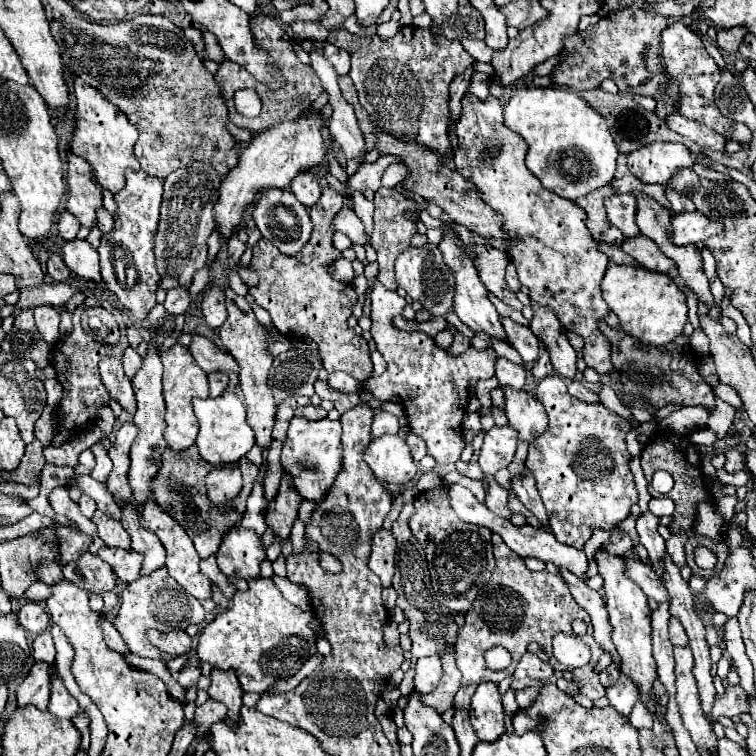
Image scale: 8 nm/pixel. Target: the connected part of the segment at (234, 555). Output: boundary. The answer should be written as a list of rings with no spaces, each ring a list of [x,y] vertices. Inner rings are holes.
[[[234,526],[222,538],[216,560],[218,568],[228,578],[254,580],[260,576],[260,564],[266,560],[266,548],[254,530]]]

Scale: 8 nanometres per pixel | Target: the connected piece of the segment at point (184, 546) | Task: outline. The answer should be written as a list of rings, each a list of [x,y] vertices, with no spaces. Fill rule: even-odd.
[[[150,500],[150,504],[142,504],[142,512],[138,512],[138,514],[140,514],[142,526],[148,528],[148,530],[152,530],[152,532],[160,538],[160,542],[164,544],[164,548],[166,548],[166,568],[168,568],[170,576],[172,576],[188,594],[192,594],[194,598],[198,598],[198,600],[208,598],[208,596],[212,594],[212,584],[210,584],[208,576],[200,572],[200,568],[198,568],[200,556],[198,556],[198,552],[196,552],[196,548],[192,546],[192,540],[190,540],[190,536],[184,532],[184,528],[182,528],[168,512],[164,512],[154,500]]]

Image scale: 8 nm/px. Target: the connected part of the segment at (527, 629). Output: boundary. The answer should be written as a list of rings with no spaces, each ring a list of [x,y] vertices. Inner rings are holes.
[[[492,534],[492,548],[494,548],[494,556],[496,556],[496,570],[494,570],[488,586],[476,596],[472,608],[466,612],[466,616],[464,616],[466,624],[458,630],[458,642],[454,646],[456,654],[458,654],[456,664],[462,672],[462,684],[454,696],[454,708],[468,710],[472,694],[480,682],[500,682],[500,680],[512,676],[516,664],[526,654],[526,646],[530,642],[542,644],[546,648],[546,654],[550,656],[550,664],[556,670],[564,670],[564,666],[552,654],[552,640],[558,632],[574,636],[574,632],[572,632],[574,620],[582,620],[588,626],[588,632],[580,638],[590,646],[590,652],[592,652],[592,658],[586,666],[582,666],[580,670],[572,670],[574,682],[580,684],[580,692],[584,696],[588,696],[590,700],[602,698],[606,692],[604,692],[602,684],[598,682],[598,676],[592,672],[592,668],[596,666],[596,662],[600,660],[604,650],[596,644],[596,640],[592,636],[594,628],[590,628],[590,616],[586,616],[586,610],[578,608],[576,600],[572,600],[570,590],[566,588],[566,582],[560,576],[554,576],[546,570],[534,572],[534,570],[526,568],[524,560],[518,558],[516,552],[510,552],[510,548],[498,548],[498,534]],[[492,646],[504,646],[512,654],[512,664],[502,672],[492,672],[484,662],[484,652]]]

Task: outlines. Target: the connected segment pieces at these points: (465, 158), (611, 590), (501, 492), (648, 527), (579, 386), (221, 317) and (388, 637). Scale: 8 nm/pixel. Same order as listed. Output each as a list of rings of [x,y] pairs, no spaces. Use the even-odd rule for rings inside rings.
[[[464,96],[462,116],[456,128],[456,172],[478,186],[482,200],[504,216],[504,228],[518,238],[510,248],[510,260],[516,264],[522,286],[530,290],[532,300],[552,306],[568,332],[584,338],[584,360],[588,368],[594,368],[598,374],[612,372],[610,342],[596,324],[608,312],[600,294],[600,280],[608,268],[608,258],[598,252],[586,228],[586,212],[576,202],[554,196],[534,180],[534,174],[524,164],[526,144],[504,126],[498,98],[478,100],[476,96]]]
[[[598,548],[596,554],[594,554],[594,560],[596,560],[596,564],[598,564],[598,572],[600,572],[600,576],[604,578],[606,606],[608,606],[608,614],[610,614],[610,624],[614,626],[614,632],[612,632],[612,636],[614,636],[614,644],[616,644],[616,650],[618,650],[618,654],[620,654],[620,658],[622,658],[622,672],[628,674],[628,676],[638,684],[638,688],[640,688],[640,698],[642,698],[644,704],[646,704],[646,700],[648,700],[648,696],[650,696],[650,692],[652,692],[652,682],[654,682],[654,678],[656,678],[656,664],[654,664],[654,658],[652,658],[652,640],[650,640],[650,608],[648,608],[648,598],[646,598],[646,594],[638,588],[638,584],[634,584],[634,582],[626,576],[626,556],[616,556],[616,554],[610,554],[608,550]]]
[[[484,476],[484,492],[486,492],[486,506],[490,512],[502,516],[502,518],[512,518],[514,512],[508,508],[508,492],[494,480],[494,476]]]
[[[650,510],[644,512],[636,522],[636,532],[640,536],[640,544],[648,550],[652,566],[656,574],[662,574],[662,556],[664,556],[664,538],[658,534],[660,518],[654,516]]]
[[[570,380],[570,382],[568,382],[568,392],[570,392],[574,398],[582,400],[582,402],[600,402],[600,400],[598,400],[598,394],[594,394],[590,388],[586,388],[586,384],[580,382],[580,380]]]
[[[210,286],[204,292],[202,314],[204,314],[204,318],[212,330],[216,330],[224,324],[226,308],[224,308],[224,290],[220,286]]]
[[[388,622],[386,628],[384,628],[384,640],[388,646],[400,646],[398,644],[398,638],[400,638],[400,632],[398,632],[398,624],[396,622]]]

